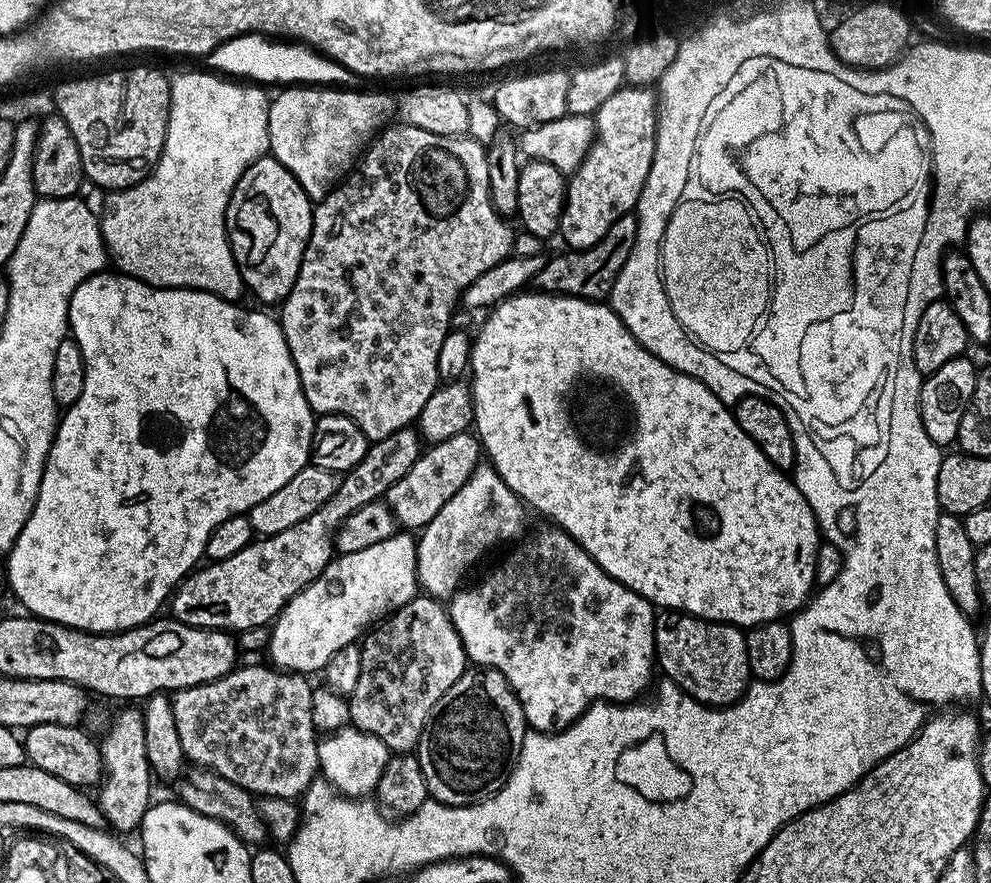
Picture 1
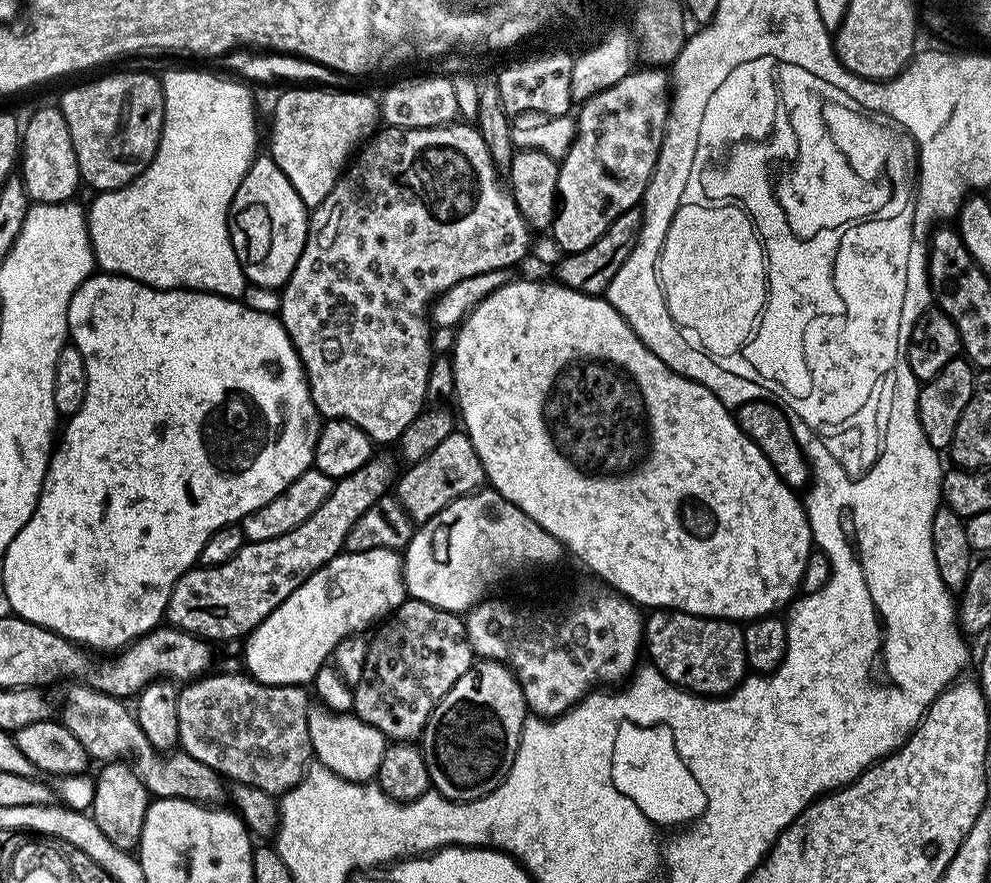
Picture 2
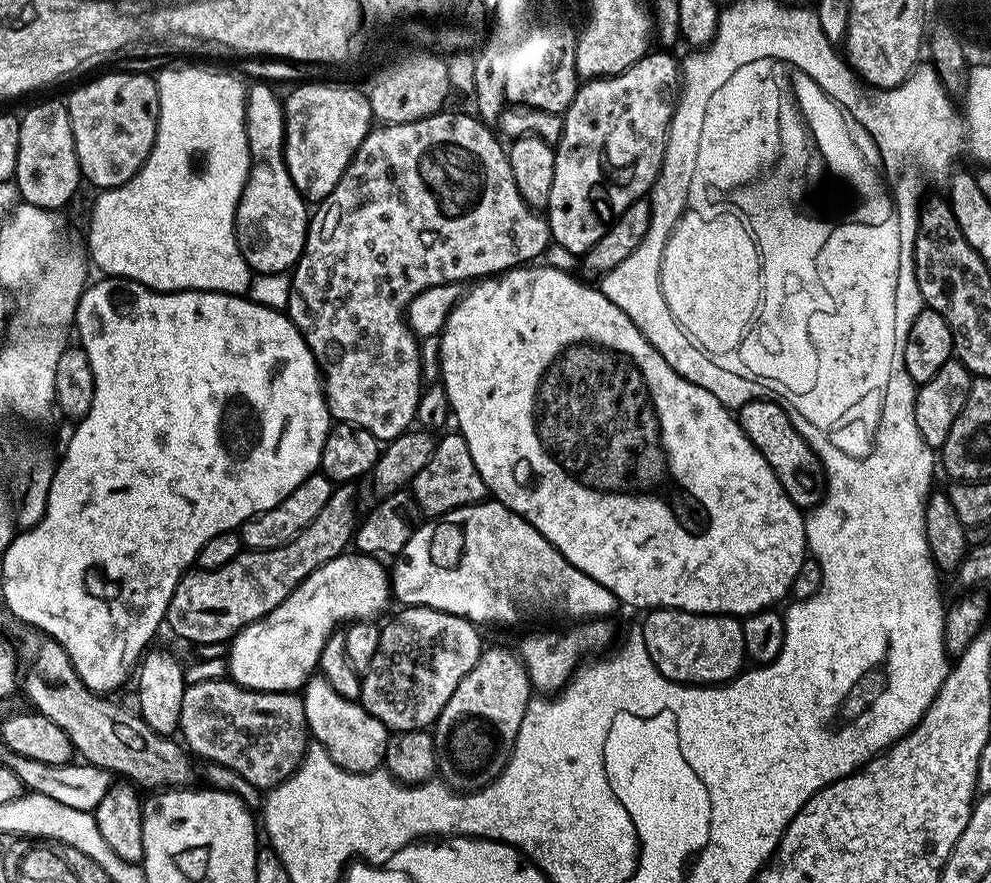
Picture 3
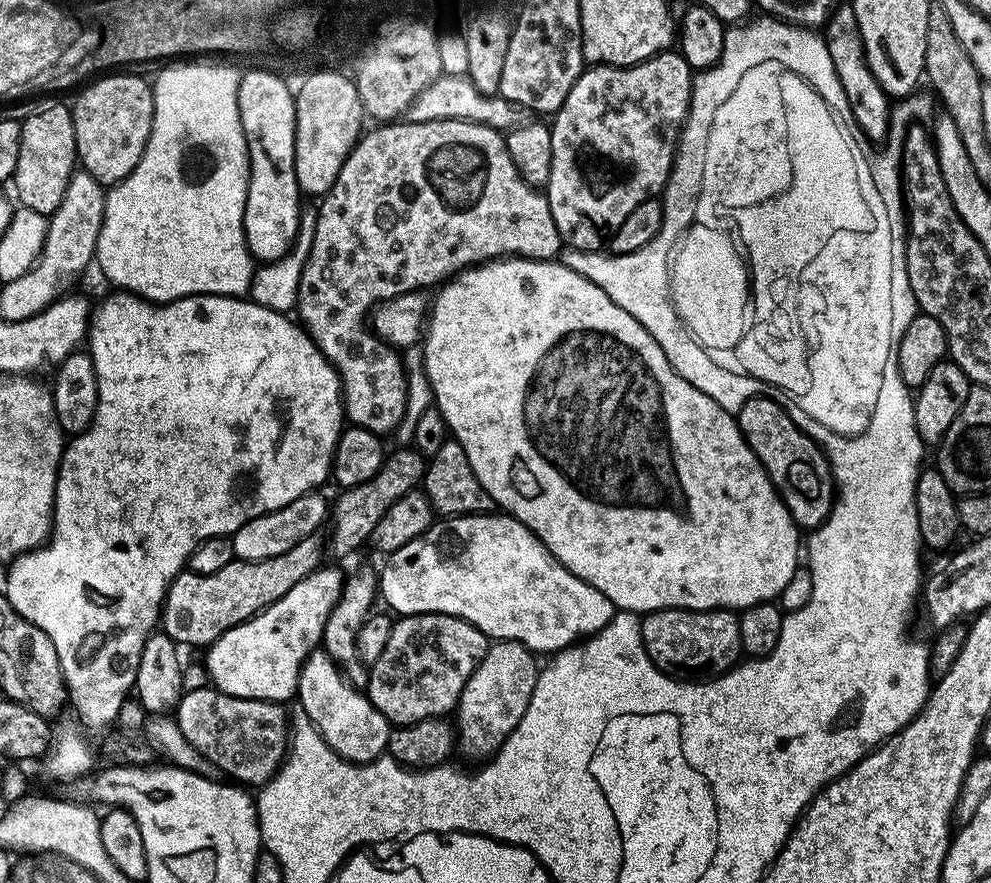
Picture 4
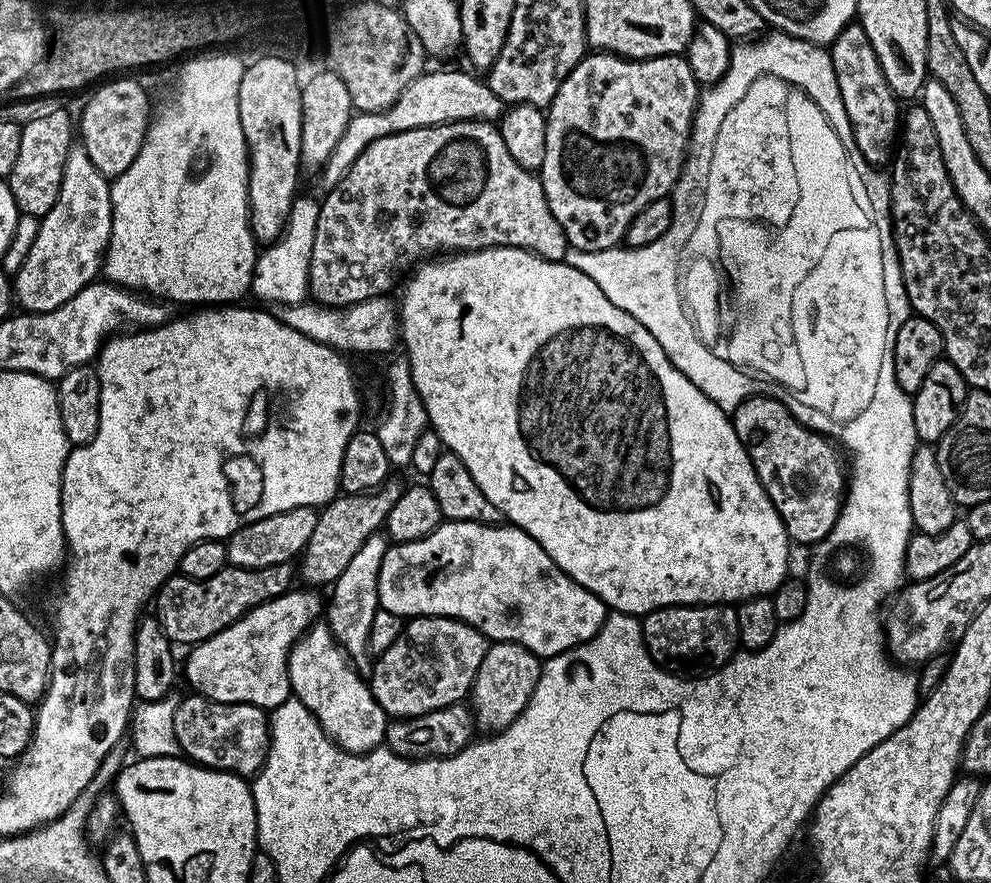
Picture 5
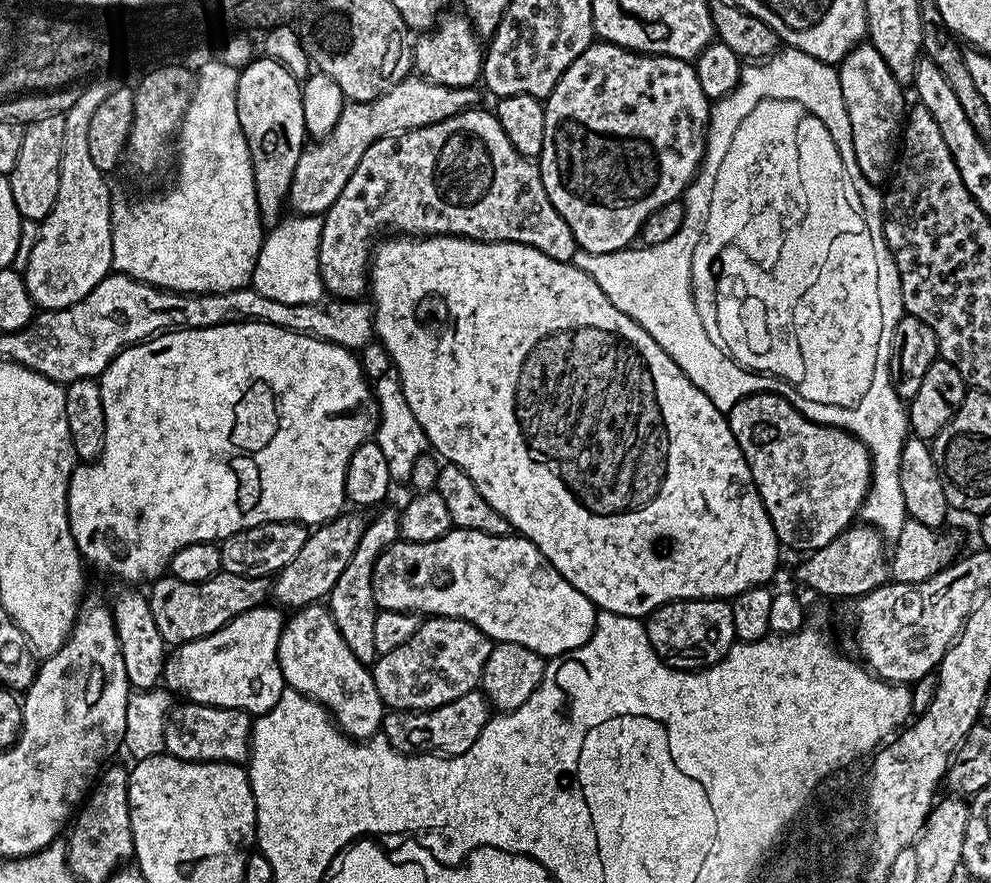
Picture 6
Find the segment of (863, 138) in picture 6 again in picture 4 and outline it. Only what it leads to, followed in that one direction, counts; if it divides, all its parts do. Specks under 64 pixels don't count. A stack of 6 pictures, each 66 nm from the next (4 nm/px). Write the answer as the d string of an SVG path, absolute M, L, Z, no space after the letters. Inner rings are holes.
M844 2L837 5L836 10L829 16L822 35L827 42L827 50L830 51L835 73L838 74L839 82L842 83L842 88L846 92L853 121L869 141L883 141L889 131L892 106L888 95L883 92L883 88L875 80L866 64L862 36L858 30L858 18L854 18L851 3Z

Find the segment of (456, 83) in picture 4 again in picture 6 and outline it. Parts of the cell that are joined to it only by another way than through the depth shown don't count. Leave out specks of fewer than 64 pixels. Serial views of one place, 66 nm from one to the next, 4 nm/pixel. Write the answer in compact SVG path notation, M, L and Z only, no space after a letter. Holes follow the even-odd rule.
M409 74L378 98L345 103L342 114L338 114L338 122L334 122L331 130L315 142L309 143L301 152L298 166L294 166L287 207L302 216L321 215L330 206L334 206L334 198L338 198L338 194L342 194L342 186L350 182L354 166L362 162L362 154L366 154L366 150L370 150L374 142L387 136L397 136L415 128L430 126L434 122L442 122L454 114L465 112L477 103L476 91L475 87L451 88Z

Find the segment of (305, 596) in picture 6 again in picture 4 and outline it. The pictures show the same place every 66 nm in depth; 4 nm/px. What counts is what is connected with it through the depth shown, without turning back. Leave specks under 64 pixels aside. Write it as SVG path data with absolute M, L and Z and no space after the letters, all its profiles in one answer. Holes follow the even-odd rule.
M400 446L397 452L389 451L384 458L384 465L378 470L370 482L362 482L353 488L345 488L334 500L330 508L330 528L332 524L332 540L330 536L330 552L336 556L348 556L351 552L359 550L363 544L371 541L374 526L382 522L382 514L402 498L402 494L415 492L421 487L424 470L426 467L425 457L421 456L411 446Z

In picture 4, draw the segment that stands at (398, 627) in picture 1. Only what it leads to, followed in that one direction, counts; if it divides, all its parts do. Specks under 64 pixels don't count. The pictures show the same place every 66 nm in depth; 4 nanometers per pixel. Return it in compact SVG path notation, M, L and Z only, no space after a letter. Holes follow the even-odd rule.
M423 612L413 616L400 616L393 623L390 638L378 662L374 662L369 667L366 685L368 701L392 726L447 717L460 700L462 690L470 674L474 674L477 662L488 653L489 643L489 637L478 631L470 622L461 620L458 616L448 616L445 612Z

